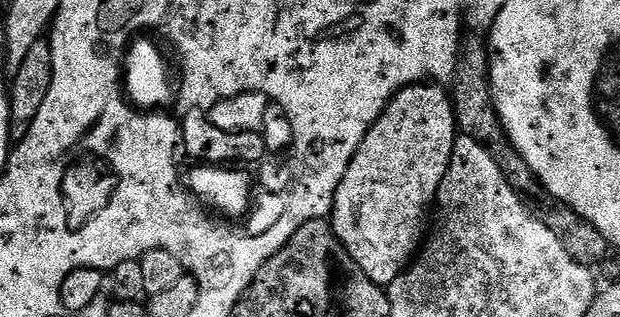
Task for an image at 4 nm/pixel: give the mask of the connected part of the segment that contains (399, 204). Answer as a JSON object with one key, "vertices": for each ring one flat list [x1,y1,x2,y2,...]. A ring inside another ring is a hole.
{"vertices":[[430,81,414,83,394,94,352,157,334,194,332,222,336,237,344,249,348,249,352,261,356,261,356,265,360,265,360,269,364,269,364,273,368,273,376,285,389,288,390,283,396,281,396,277,400,277,417,256,424,239,422,222,426,219,426,210,429,207,431,210,438,198,438,190,452,157,455,138,454,104,447,88]]}

